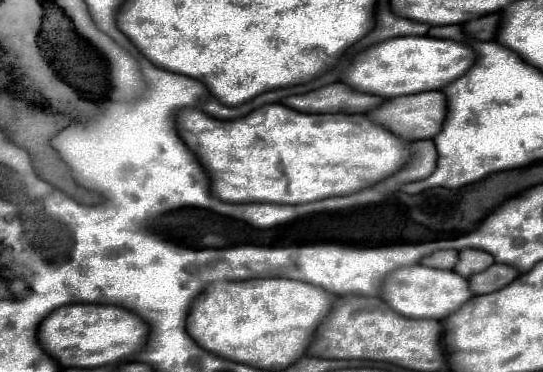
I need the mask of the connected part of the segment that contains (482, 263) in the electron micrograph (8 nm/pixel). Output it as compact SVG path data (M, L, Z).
M467 248L467 250L461 250L459 252L459 260L457 260L457 266L453 268L457 274L469 278L477 272L483 272L487 270L491 264L495 264L493 256L487 254L485 250L475 250L475 248Z

